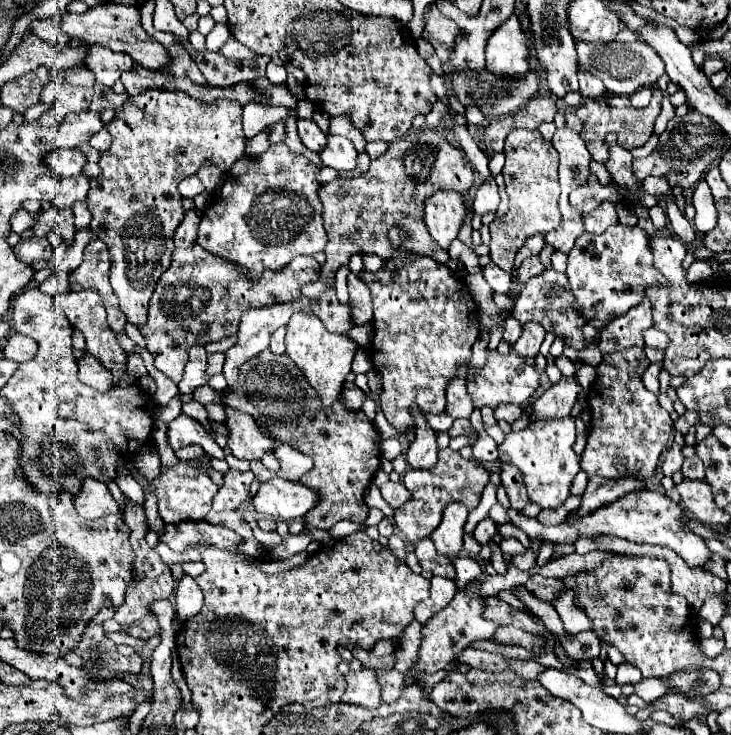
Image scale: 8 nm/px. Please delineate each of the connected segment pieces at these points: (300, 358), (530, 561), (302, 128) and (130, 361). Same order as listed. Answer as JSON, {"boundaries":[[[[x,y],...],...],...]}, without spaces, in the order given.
{"boundaries":[[[[297,312],[291,318],[291,324],[287,326],[285,336],[285,354],[295,362],[295,366],[303,372],[309,386],[317,392],[321,402],[325,406],[333,404],[339,398],[339,392],[343,388],[345,376],[351,372],[351,360],[355,356],[357,344],[349,340],[345,334],[333,334],[315,320],[315,316],[305,316],[303,312]]],[[[527,550],[527,552],[523,552],[523,554],[517,554],[517,556],[513,558],[513,566],[521,568],[521,570],[529,570],[529,568],[535,566],[537,554],[539,554],[539,552],[535,552],[535,550]]],[[[297,120],[297,128],[299,128],[299,138],[301,142],[313,150],[313,152],[321,152],[327,146],[327,136],[321,132],[321,128],[313,122],[313,120]]],[[[139,355],[128,356],[127,358],[127,372],[132,378],[138,379],[141,376],[147,375],[147,370],[144,362]]]]}

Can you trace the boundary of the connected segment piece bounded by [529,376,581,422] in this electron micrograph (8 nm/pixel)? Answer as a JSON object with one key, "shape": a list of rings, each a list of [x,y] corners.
{"shape":[[[575,376],[571,378],[561,378],[557,384],[547,388],[543,396],[539,396],[533,402],[533,416],[529,422],[539,422],[539,420],[555,420],[569,416],[577,396],[581,392],[581,386]]]}

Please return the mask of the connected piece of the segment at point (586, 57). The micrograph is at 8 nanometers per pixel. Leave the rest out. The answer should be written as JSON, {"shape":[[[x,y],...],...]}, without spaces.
{"shape":[[[581,40],[577,42],[577,64],[587,68],[587,72],[597,74],[603,78],[603,84],[607,92],[617,94],[617,96],[631,96],[633,92],[655,86],[659,76],[665,74],[663,60],[659,60],[659,54],[653,48],[647,48],[647,44],[639,42],[611,42],[611,44],[583,44]]]}

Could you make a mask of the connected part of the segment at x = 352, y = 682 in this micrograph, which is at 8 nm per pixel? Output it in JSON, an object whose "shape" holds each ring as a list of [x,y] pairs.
{"shape":[[[363,668],[361,672],[349,672],[345,676],[347,690],[343,694],[343,702],[347,704],[359,704],[363,708],[379,708],[381,704],[381,688],[375,680],[375,674],[369,668]]]}

